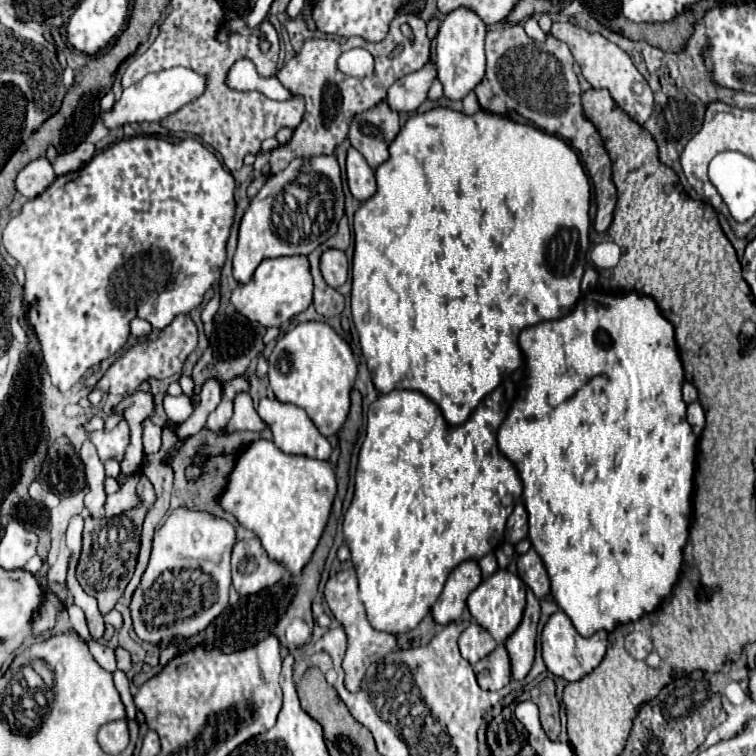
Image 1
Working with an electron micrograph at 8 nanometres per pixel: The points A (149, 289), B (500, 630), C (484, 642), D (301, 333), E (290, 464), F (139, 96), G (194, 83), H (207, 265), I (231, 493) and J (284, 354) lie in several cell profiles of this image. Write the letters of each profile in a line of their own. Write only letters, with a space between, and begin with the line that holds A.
A H
B
C
D J
E I
F G

